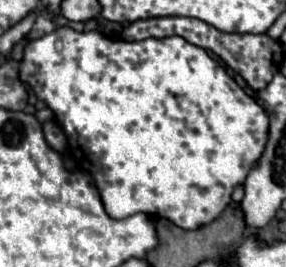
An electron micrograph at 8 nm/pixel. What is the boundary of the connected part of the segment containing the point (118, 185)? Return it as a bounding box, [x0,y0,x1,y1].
[19,27,269,229]

